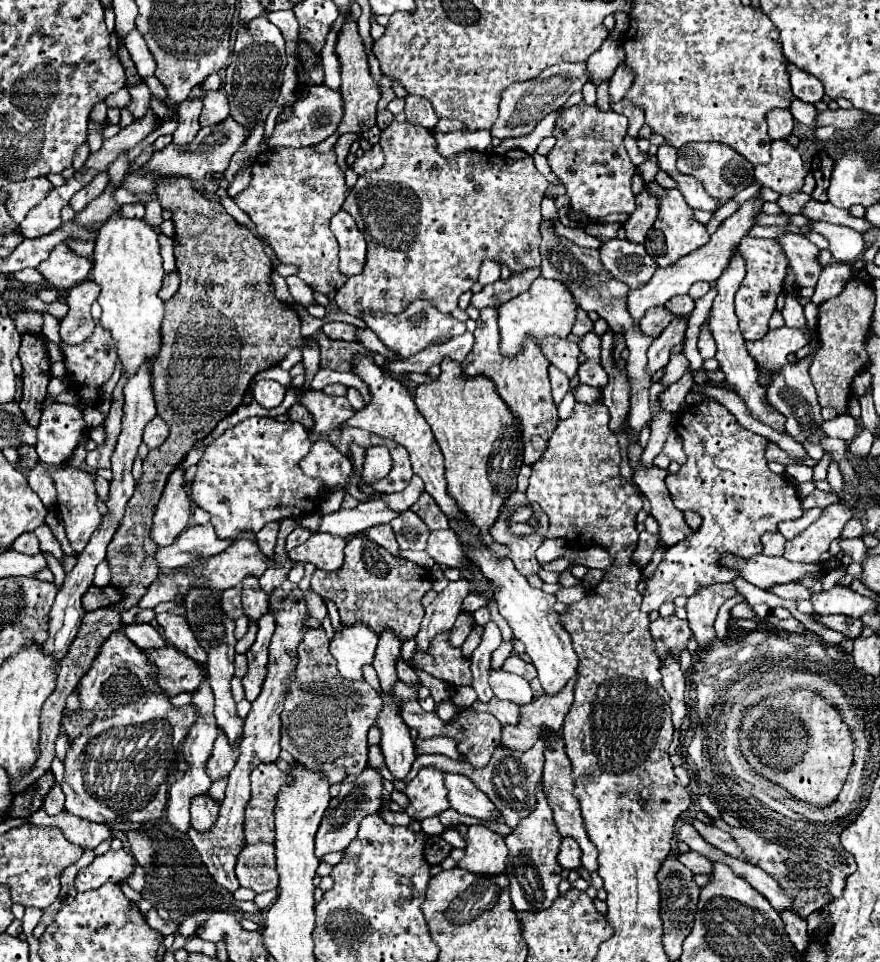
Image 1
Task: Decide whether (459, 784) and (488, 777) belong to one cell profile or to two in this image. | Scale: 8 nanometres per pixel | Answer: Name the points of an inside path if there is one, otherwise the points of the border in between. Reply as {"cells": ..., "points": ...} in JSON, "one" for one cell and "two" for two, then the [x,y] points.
{"cells":"two","points":[[443,773],[467,775],[478,786],[478,789],[481,789],[490,798],[490,801],[494,803],[496,809],[501,813],[501,818]]}

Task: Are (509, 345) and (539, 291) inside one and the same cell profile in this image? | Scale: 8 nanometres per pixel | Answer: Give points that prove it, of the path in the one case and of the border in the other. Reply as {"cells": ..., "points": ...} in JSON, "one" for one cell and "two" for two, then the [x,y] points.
{"cells":"one","points":[[533,320]]}

